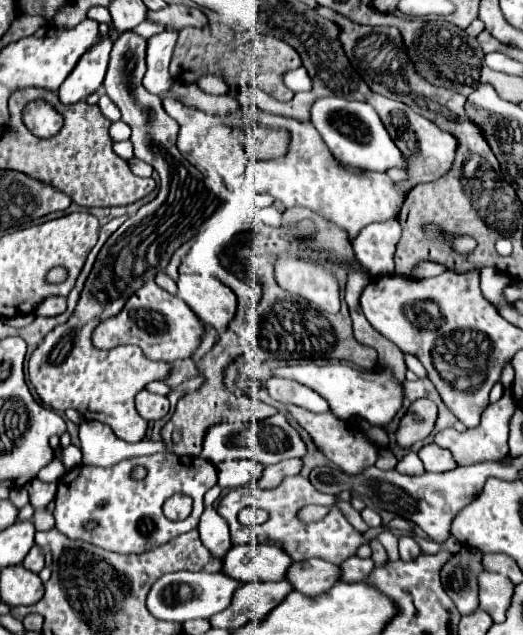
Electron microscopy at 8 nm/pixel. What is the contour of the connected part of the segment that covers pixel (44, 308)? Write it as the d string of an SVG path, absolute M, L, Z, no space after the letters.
M49 297L36 306L35 313L39 316L53 317L62 314L66 308L66 297Z

